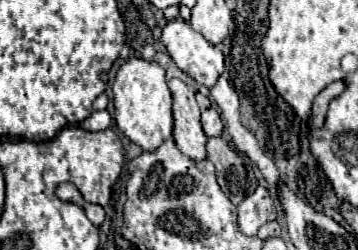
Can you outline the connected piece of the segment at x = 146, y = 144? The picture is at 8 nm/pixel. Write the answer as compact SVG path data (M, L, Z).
M130 58L120 66L112 82L114 118L118 130L142 150L156 150L172 134L172 94L166 84L166 72L158 62Z

